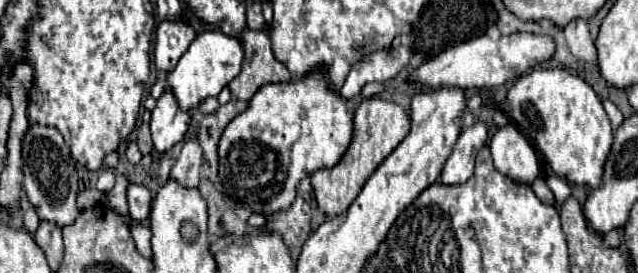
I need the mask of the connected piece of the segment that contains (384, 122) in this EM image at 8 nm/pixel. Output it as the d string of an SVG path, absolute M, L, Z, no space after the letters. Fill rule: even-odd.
M373 96L373 98L365 98L355 108L353 126L355 126L355 138L351 140L343 158L333 168L321 168L321 170L313 172L313 176L311 176L317 206L329 218L343 214L351 206L351 202L357 198L357 194L361 192L367 178L405 138L411 122L409 122L409 114L399 104Z

